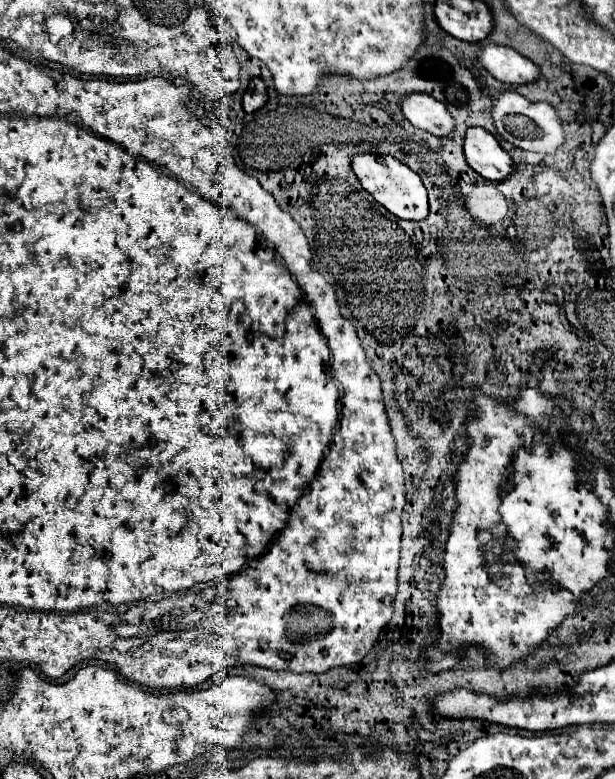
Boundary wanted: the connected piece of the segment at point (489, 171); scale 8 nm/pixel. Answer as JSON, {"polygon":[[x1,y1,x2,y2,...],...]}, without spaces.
{"polygon":[[470,128,464,140,464,154,468,164,486,180,502,182,516,170,510,154,498,144,498,140,484,128]]}

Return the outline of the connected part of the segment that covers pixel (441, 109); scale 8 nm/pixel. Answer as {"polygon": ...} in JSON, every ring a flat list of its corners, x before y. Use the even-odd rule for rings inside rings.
{"polygon":[[428,94,406,96,402,102,402,112,416,128,434,136,450,136,456,126,446,106]]}

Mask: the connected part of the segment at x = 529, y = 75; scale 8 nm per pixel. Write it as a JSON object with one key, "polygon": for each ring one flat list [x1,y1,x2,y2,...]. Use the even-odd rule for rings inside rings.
{"polygon":[[486,44,478,52,478,60,500,82,530,84,540,78,540,68,532,60,520,56,514,48,508,46]]}

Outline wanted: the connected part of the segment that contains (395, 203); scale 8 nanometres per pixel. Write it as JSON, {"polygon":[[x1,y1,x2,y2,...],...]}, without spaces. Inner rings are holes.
{"polygon":[[360,154,354,156,352,168,360,180,360,184,378,200,388,212,402,220,424,220,428,216,428,196,420,176,410,170,406,164,394,160,392,156,374,156,374,154]]}

